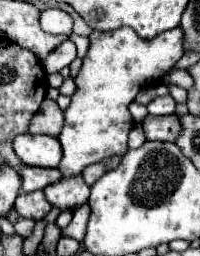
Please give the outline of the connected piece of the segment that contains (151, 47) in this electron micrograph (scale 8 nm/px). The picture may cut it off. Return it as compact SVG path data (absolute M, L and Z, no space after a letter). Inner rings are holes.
M129 27L115 31L93 31L89 35L89 53L83 59L83 67L75 77L75 93L71 105L65 109L65 125L59 135L63 147L63 159L59 171L63 177L79 175L85 167L99 163L113 155L127 153L127 133L135 121L129 113L131 101L145 83L159 81L183 55L179 27L169 29L155 39L141 39ZM141 41L141 45L137 43Z

